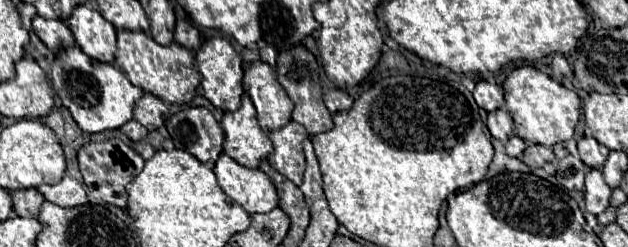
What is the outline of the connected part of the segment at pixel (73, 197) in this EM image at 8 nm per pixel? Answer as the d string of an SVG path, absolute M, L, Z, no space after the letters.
M65 174L59 184L53 184L53 186L43 184L37 190L45 196L45 200L49 200L57 206L63 206L63 208L73 208L73 206L87 202L87 194L83 190L83 184L79 184L69 174Z

